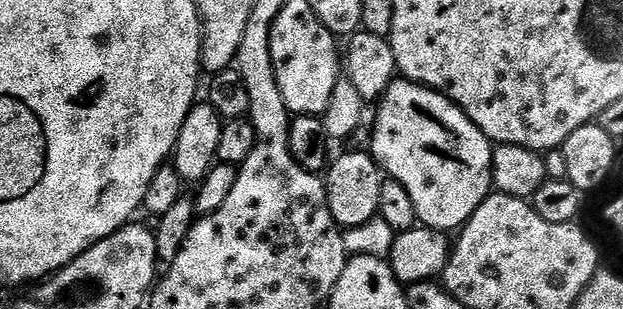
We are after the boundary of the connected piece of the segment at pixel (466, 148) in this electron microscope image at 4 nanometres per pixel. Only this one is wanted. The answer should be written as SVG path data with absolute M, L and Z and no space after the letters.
M395 78L377 101L375 129L371 132L370 155L390 179L401 182L413 198L416 221L424 228L436 228L448 234L466 224L492 191L491 154L493 142L442 92L415 84L406 78Z

